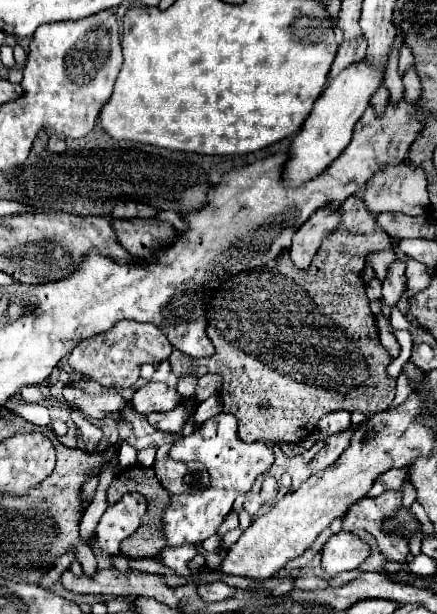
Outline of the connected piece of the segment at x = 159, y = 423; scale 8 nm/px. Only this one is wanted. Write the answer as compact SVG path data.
M190 397L182 399L176 409L166 411L166 413L150 413L150 415L146 415L146 419L158 431L180 433L182 425L186 423L186 413L190 413Z

